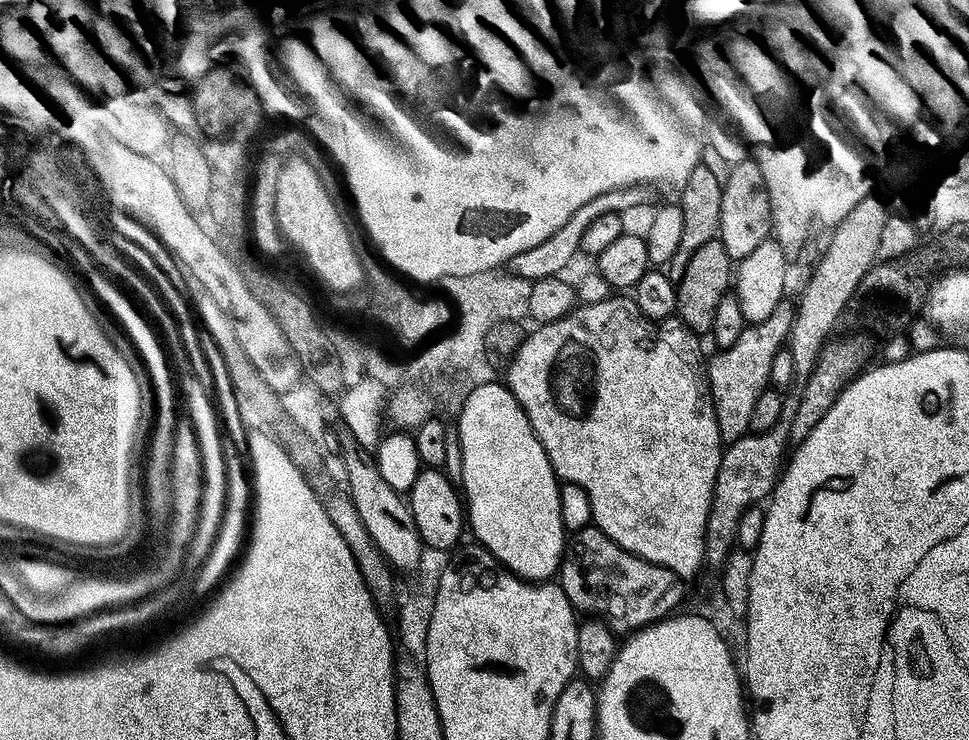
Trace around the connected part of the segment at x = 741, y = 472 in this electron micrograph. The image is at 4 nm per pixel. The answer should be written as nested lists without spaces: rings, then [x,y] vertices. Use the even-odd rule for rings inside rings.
[[[782,418],[774,426],[770,426],[770,430],[752,432],[733,440],[721,451],[704,535],[704,559],[709,569],[712,567],[713,570],[719,570],[724,567],[729,552],[736,544],[738,518],[745,509],[759,505],[771,497],[772,489],[782,471],[782,461],[789,451],[788,435],[793,432],[793,425]]]

